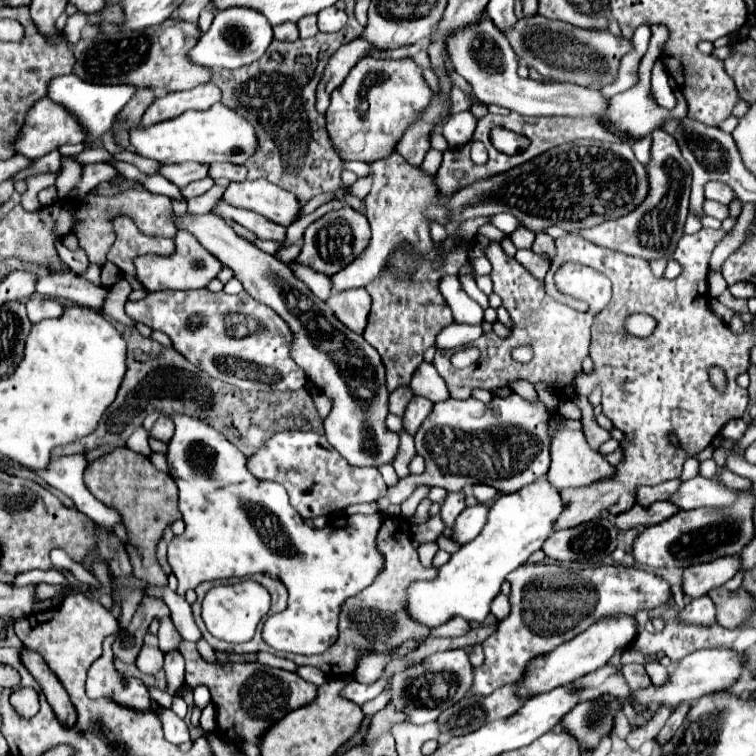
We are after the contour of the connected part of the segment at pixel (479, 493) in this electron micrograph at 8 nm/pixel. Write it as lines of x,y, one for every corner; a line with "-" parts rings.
476,484
476,486
472,488
472,492
474,492
474,496
476,496
476,500
478,500
480,504
492,502
492,500
498,496
498,490
494,490
492,486
486,486
486,484

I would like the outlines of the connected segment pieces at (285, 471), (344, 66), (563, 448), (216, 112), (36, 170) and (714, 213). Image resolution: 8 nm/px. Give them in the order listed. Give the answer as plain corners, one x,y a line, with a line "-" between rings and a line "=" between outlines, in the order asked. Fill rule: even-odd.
278,432
256,454
248,456
246,466
256,478
282,484
288,490
292,508
302,520
330,516
352,504
376,502
384,496
384,490
388,490
376,468
350,466
336,450
332,450
332,446
328,446
328,440
316,432
=
356,38
348,44
344,44
328,62
322,82
318,86
316,98
318,98
318,110
326,112
326,108
330,106
330,94
332,90
336,90
344,78
348,76
348,72
372,50
372,44
366,42
364,38
=
558,428
552,436
552,464
548,470
548,480
558,488
578,488
578,486
588,486
600,478
608,478
614,474
614,466
610,466
604,456
596,450
590,448
590,444
586,442
586,436
582,431
566,430
566,428
=
222,102
214,104
204,112
184,112
178,118
154,124
150,128
136,128
130,132
132,148
150,160
160,164
178,164
178,162
232,162
244,164
258,146
258,138
254,134
252,124
236,110
224,106
=
52,150
50,154
32,160
32,166
26,168
26,170
22,170
22,172
18,172
14,178
24,180
24,178
28,178
28,176
32,176
32,174
40,174
40,172
56,172
56,170
60,170
60,158
62,158
62,154
60,154
58,150
=
706,200
704,202
704,214
706,216
712,216
716,220
724,220
728,218
728,206
720,204
720,202
712,202
712,200

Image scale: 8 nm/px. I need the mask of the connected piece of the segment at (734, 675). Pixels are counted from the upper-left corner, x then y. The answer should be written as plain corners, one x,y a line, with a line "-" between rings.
726,646
696,650
696,652
688,654
686,658
682,658
680,662
670,666
670,676
668,676
664,686
660,686
660,688
650,686
650,688
632,692
632,698
636,698
638,702
642,702
646,706
664,706
664,704
678,706
680,702
692,702
704,694
726,690
732,684
736,684
744,664
746,664
746,656
732,650
732,648
726,648

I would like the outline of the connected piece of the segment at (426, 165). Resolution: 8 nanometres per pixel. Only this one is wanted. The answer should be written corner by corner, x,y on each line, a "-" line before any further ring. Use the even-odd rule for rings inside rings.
432,148
432,150
428,150
428,154
426,154
426,158
424,158
420,168
424,172
428,172
428,176
434,176
438,172
438,168
440,168
440,162
442,162
442,152

